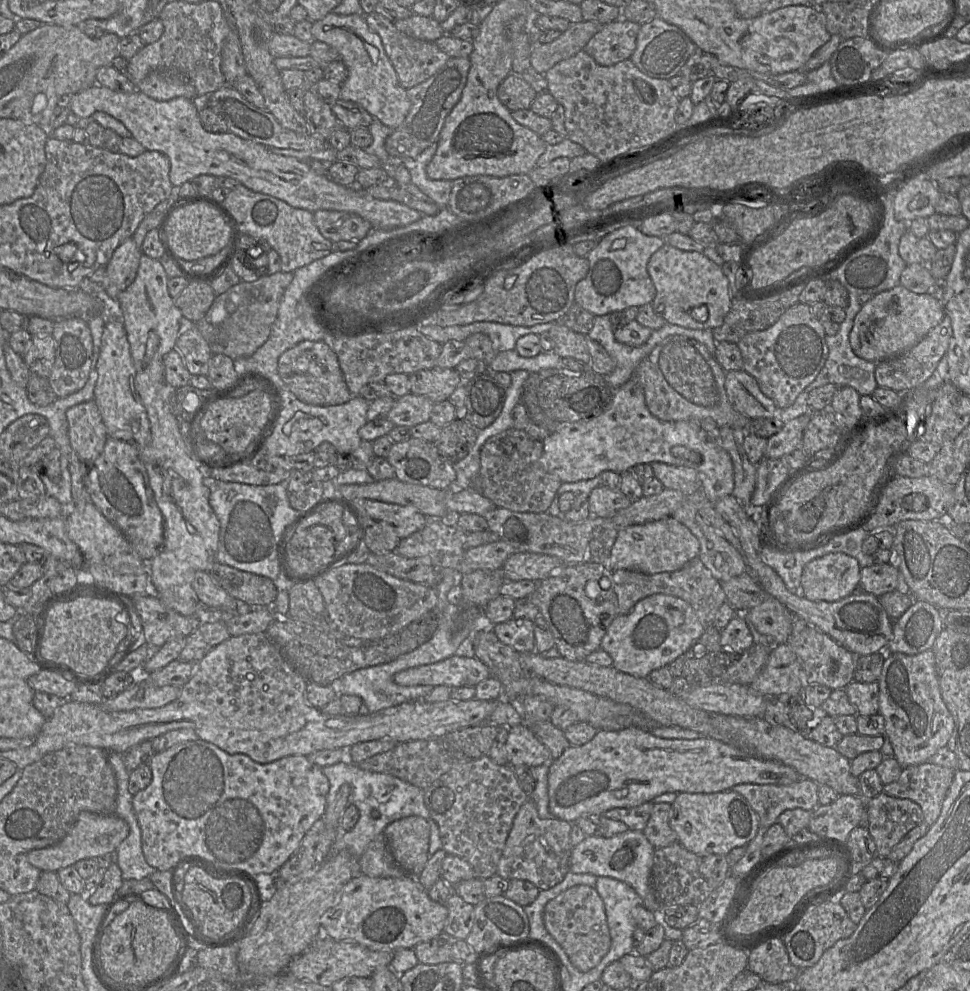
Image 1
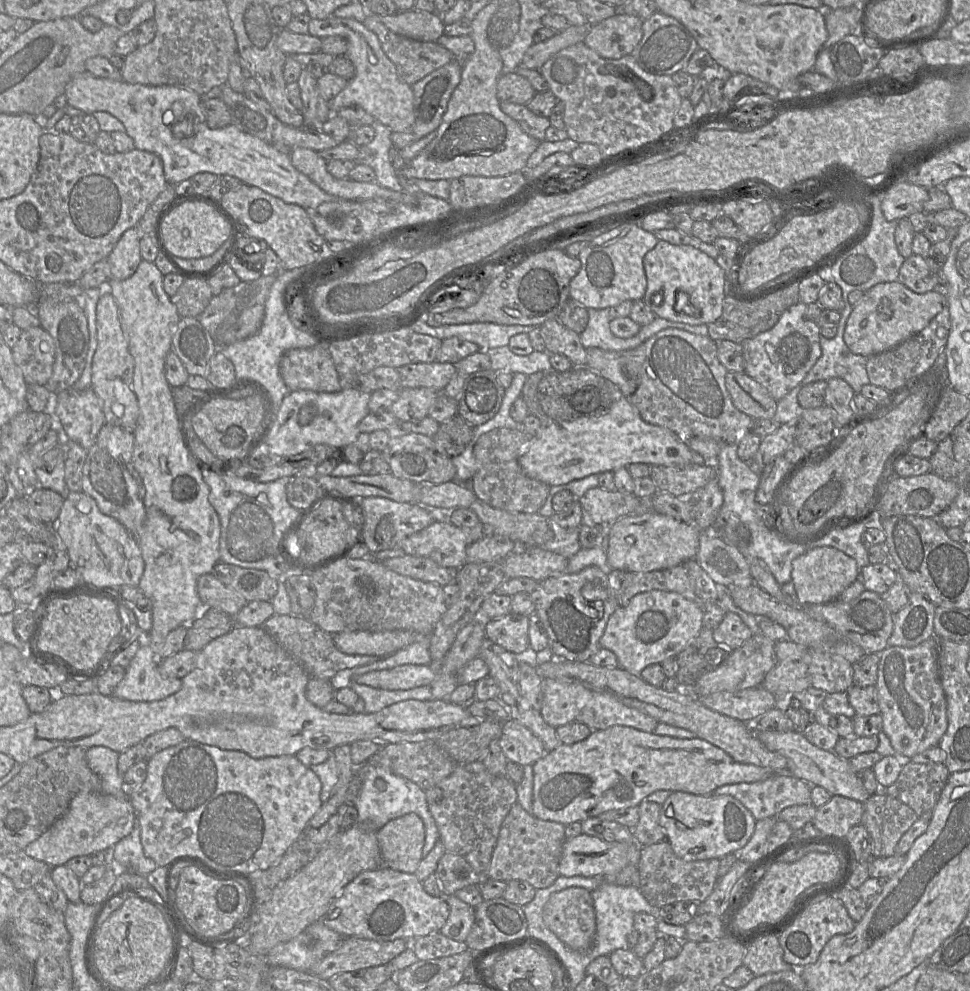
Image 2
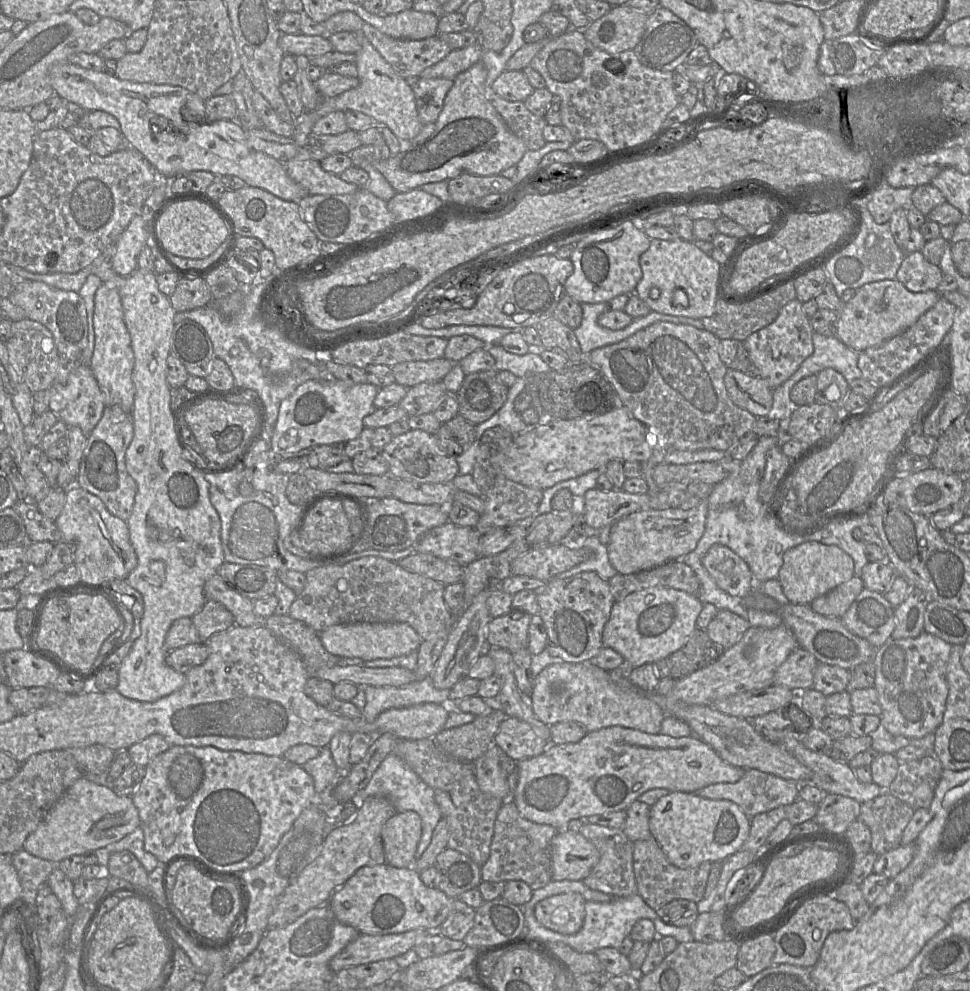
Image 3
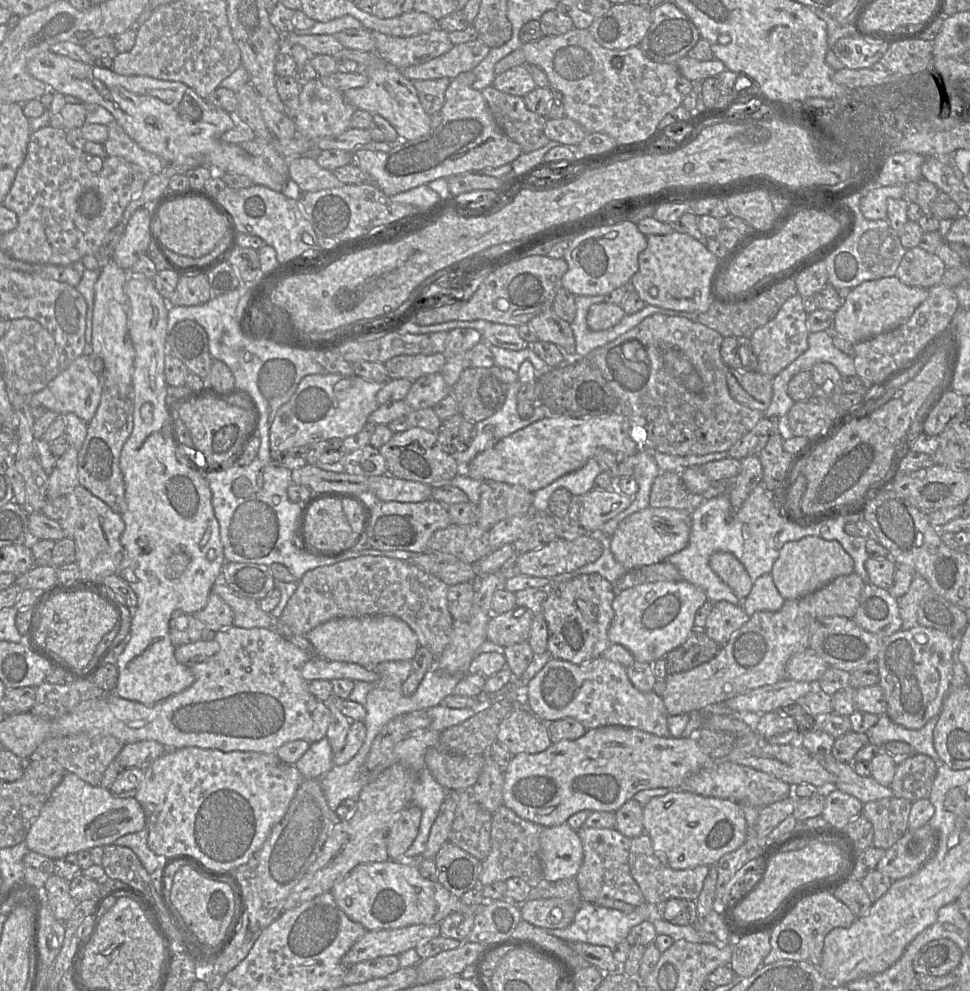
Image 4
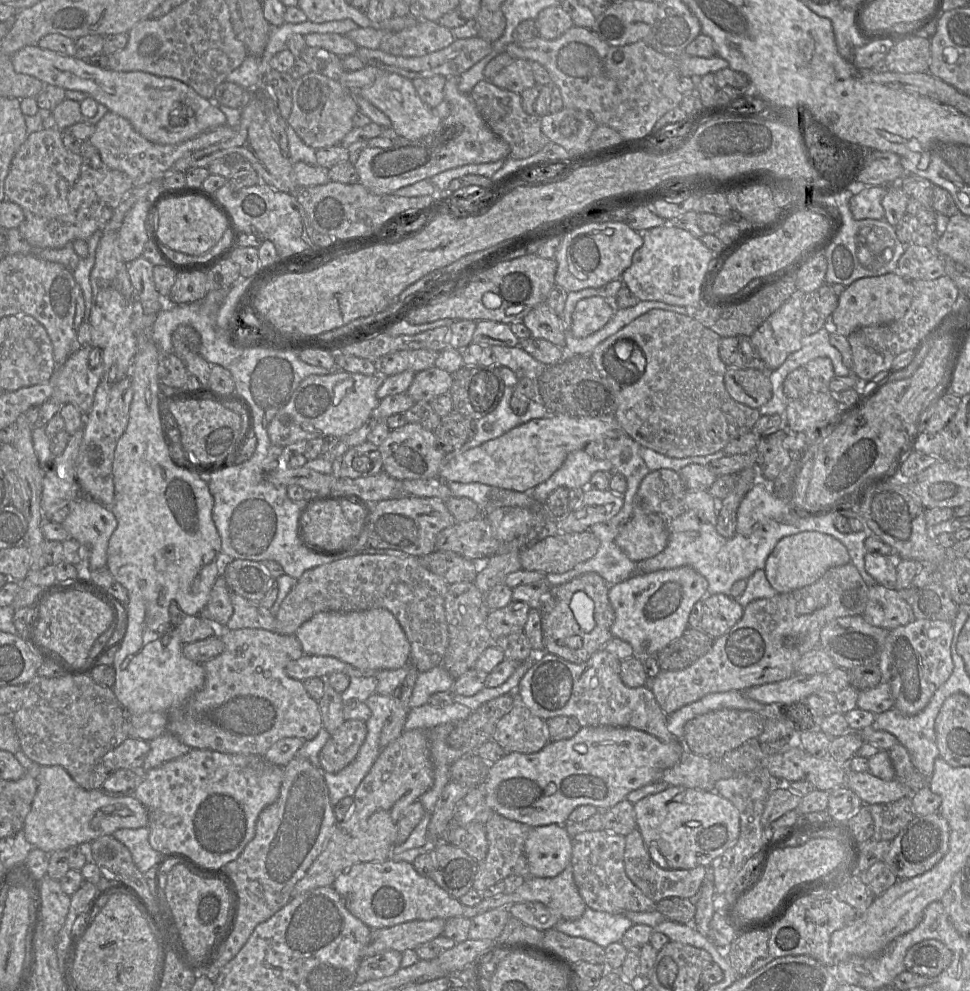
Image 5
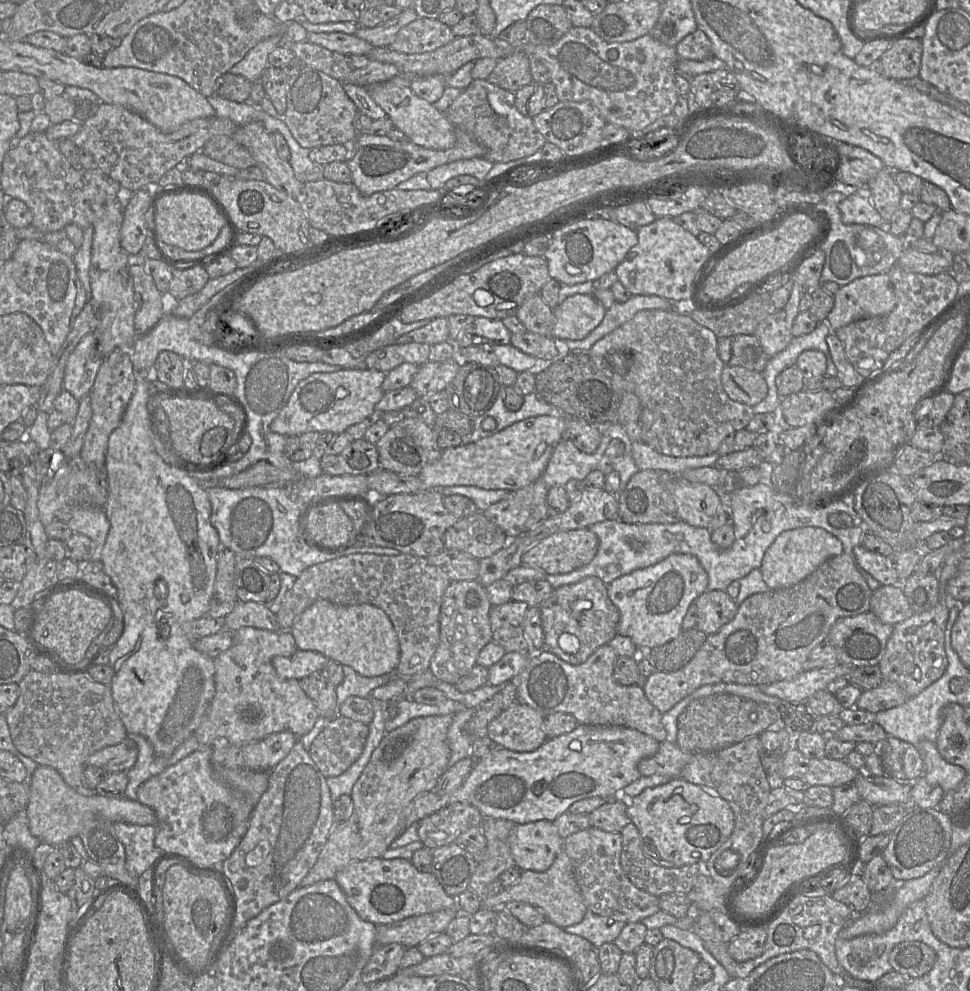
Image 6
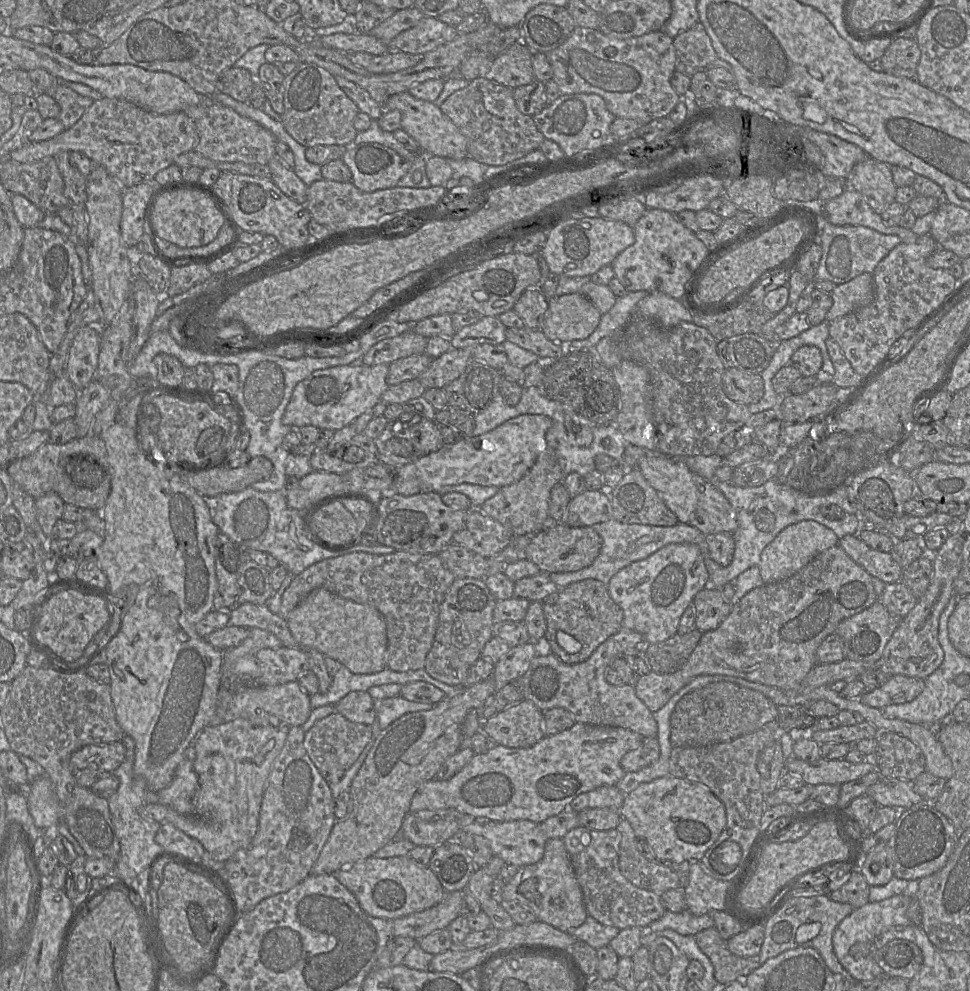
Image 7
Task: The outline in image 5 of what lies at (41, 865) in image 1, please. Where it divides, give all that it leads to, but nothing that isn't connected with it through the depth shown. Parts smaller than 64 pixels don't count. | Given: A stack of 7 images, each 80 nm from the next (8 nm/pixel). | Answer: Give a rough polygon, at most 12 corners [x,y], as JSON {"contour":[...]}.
{"contour":[[40,766],[26,840],[47,853],[148,826],[134,796]]}

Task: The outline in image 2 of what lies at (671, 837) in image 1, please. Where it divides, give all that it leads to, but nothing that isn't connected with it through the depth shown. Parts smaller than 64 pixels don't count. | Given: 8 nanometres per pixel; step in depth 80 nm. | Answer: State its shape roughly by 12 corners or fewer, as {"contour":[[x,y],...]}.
{"contour":[[643,800],[631,829],[641,846],[665,840],[661,805]]}

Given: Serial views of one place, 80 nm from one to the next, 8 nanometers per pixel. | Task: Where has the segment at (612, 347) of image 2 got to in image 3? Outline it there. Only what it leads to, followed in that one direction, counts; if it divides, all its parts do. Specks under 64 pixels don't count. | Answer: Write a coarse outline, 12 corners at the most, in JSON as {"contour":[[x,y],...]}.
{"contour":[[580,303],[582,321],[574,333],[583,355],[616,344],[656,322],[704,330],[701,319],[651,311],[621,330],[598,324],[608,303]]}

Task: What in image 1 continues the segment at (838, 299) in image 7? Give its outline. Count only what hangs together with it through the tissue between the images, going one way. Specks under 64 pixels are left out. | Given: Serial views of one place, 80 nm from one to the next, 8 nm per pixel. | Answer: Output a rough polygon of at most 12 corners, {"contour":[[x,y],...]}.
{"contour":[[901,285],[862,305],[849,334],[869,362],[903,354],[945,316]]}

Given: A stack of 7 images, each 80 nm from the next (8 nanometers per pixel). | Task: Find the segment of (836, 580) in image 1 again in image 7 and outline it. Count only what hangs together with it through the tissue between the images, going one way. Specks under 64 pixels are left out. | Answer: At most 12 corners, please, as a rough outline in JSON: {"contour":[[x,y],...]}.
{"contour":[[814,520],[787,526],[761,553],[764,584],[838,545]]}

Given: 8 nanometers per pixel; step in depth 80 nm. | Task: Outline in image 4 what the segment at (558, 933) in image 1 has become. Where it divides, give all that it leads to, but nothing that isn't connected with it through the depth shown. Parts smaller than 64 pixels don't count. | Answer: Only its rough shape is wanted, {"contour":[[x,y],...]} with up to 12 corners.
{"contour":[[562,898],[527,899],[521,919],[544,930],[568,927],[578,908]]}

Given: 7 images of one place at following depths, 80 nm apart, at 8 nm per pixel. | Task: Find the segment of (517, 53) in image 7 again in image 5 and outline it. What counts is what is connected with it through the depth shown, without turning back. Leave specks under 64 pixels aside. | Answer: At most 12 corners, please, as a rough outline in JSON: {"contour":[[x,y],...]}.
{"contour":[[514,59],[491,82],[521,94],[536,84],[529,61]]}

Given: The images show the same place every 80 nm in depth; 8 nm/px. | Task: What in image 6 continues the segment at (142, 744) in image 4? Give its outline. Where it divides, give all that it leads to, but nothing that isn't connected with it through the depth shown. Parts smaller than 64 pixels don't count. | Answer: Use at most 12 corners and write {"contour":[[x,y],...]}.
{"contour":[[122,742],[90,755],[86,766],[111,773],[135,765],[137,744]]}

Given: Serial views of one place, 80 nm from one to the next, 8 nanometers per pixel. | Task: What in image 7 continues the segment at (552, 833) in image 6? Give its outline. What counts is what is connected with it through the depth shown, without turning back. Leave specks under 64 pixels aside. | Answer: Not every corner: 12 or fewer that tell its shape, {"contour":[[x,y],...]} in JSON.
{"contour":[[474,818],[461,833],[484,837],[493,856],[538,862],[548,840],[539,823]]}

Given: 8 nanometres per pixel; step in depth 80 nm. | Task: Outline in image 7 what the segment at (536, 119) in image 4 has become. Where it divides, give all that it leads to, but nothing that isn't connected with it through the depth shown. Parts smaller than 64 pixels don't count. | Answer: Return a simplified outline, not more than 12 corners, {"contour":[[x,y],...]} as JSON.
{"contour":[[486,77],[441,104],[468,157],[500,166],[545,137]]}

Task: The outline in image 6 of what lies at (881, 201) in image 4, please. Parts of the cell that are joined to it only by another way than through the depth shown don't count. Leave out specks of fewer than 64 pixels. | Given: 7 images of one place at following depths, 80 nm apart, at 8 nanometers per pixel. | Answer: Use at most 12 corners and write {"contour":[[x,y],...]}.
{"contour":[[867,186],[839,203],[844,224],[869,224],[890,232]]}

